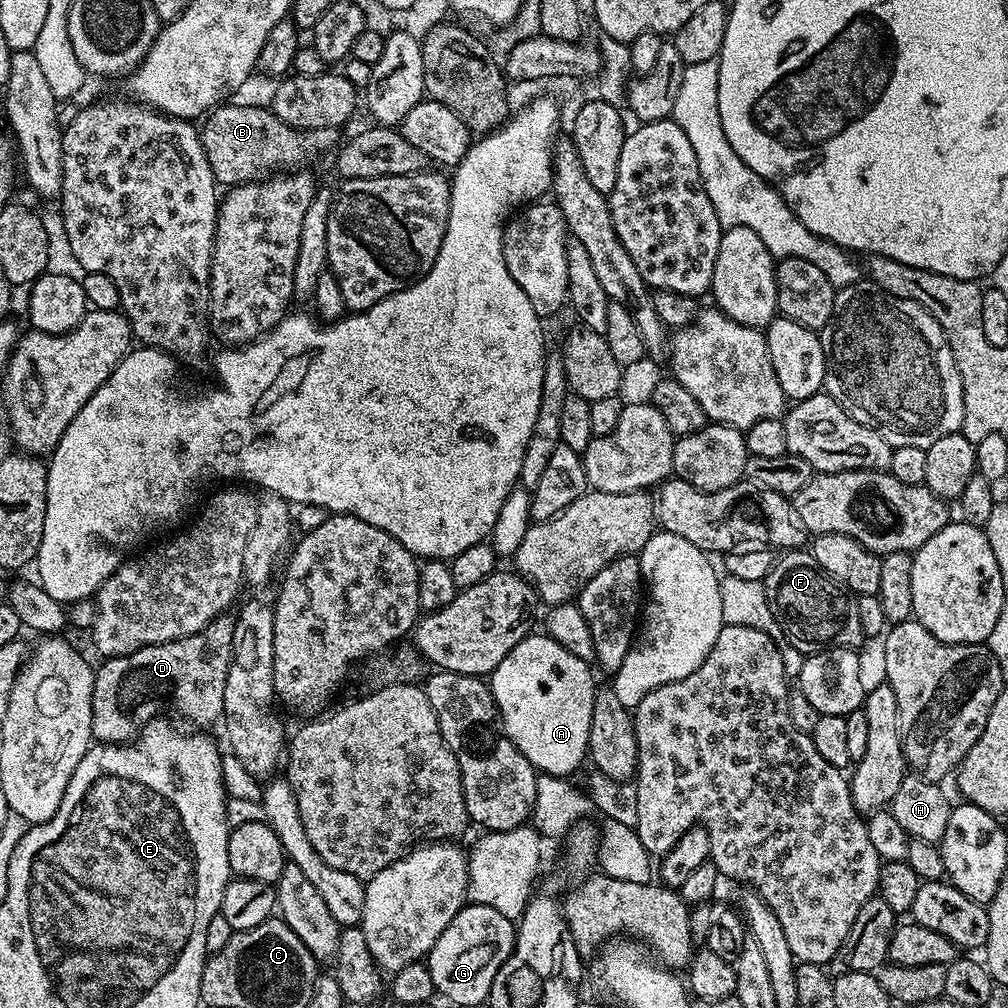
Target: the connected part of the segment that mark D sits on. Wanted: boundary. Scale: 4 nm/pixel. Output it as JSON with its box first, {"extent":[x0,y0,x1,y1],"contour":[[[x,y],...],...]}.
{"extent":[92,614,236,744],"contour":[[[221,614],[215,616],[209,624],[206,625],[200,632],[195,632],[189,636],[183,636],[177,640],[171,640],[165,644],[151,644],[142,650],[134,650],[125,656],[110,656],[103,661],[104,665],[101,668],[95,669],[96,677],[94,678],[94,694],[92,695],[92,734],[93,737],[101,744],[123,744],[131,742],[140,734],[140,729],[145,724],[151,724],[163,712],[177,712],[180,716],[185,716],[188,720],[193,720],[193,725],[204,726],[200,724],[212,724],[221,719],[224,714],[224,695],[226,694],[226,674],[230,670],[230,658],[234,650],[234,626],[236,625],[236,617],[232,614]]]}

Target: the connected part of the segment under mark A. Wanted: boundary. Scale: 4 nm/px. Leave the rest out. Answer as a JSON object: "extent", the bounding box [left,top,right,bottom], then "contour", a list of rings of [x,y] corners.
{"extent":[490,634,598,777],"contour":[[[529,634],[528,637],[525,638],[522,642],[518,642],[518,646],[514,646],[514,650],[510,650],[510,654],[506,654],[506,658],[502,658],[502,662],[498,662],[498,666],[490,673],[490,687],[492,689],[492,697],[496,699],[496,711],[498,713],[499,723],[502,725],[502,731],[505,736],[510,738],[510,742],[514,742],[514,746],[518,746],[518,750],[522,750],[522,754],[525,758],[532,763],[537,770],[537,773],[544,773],[546,775],[552,776],[561,776],[561,777],[571,777],[571,772],[575,770],[576,767],[579,766],[580,763],[585,763],[587,754],[588,754],[588,739],[590,738],[590,714],[594,710],[594,698],[596,697],[596,689],[598,687],[597,681],[592,681],[592,668],[586,662],[582,662],[582,658],[574,658],[574,654],[570,654],[570,650],[566,650],[566,646],[558,646],[558,642],[554,642],[554,638],[550,638],[546,634],[539,634],[540,636],[536,636],[537,634]]]}

